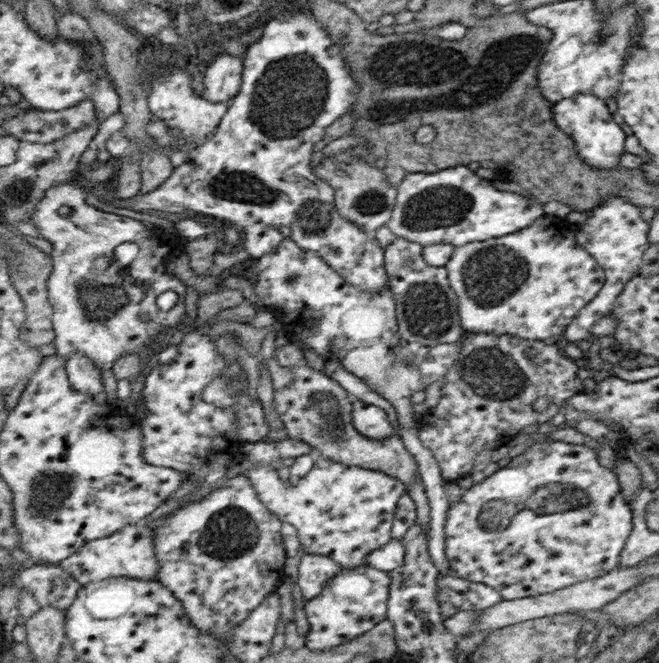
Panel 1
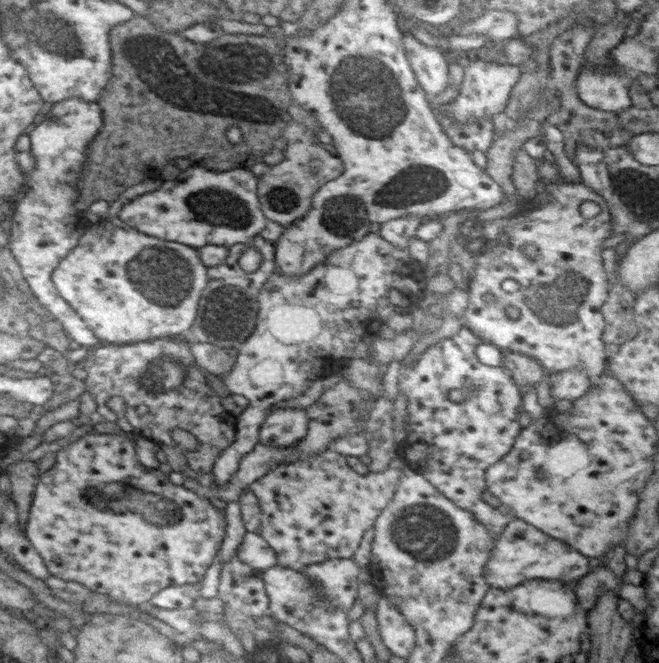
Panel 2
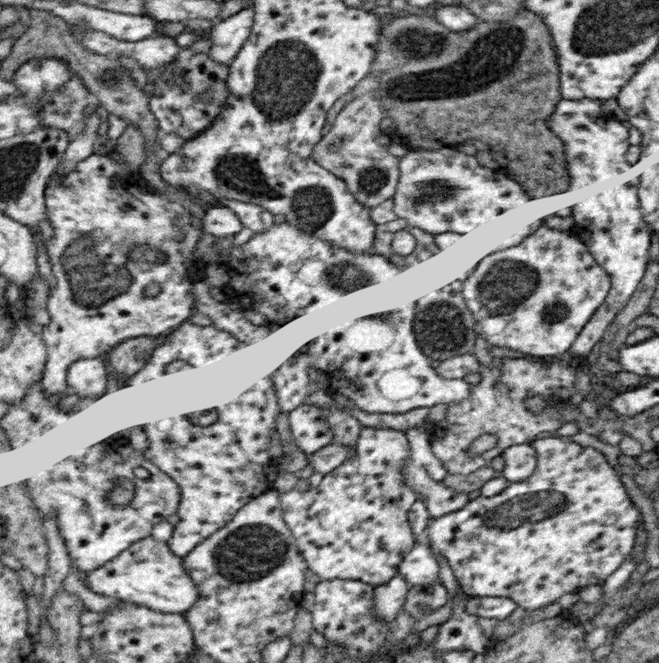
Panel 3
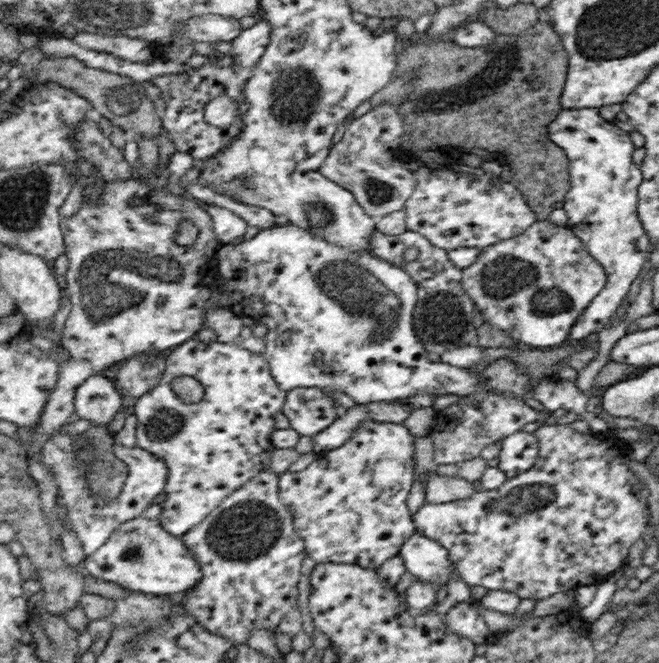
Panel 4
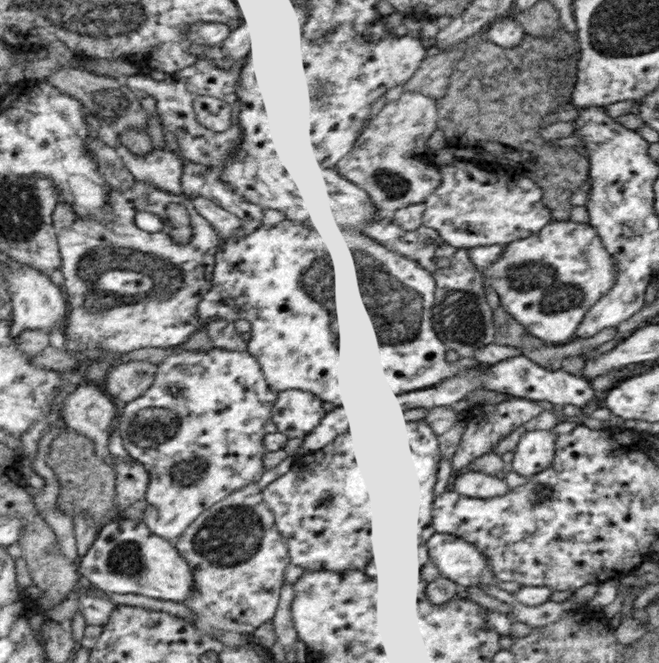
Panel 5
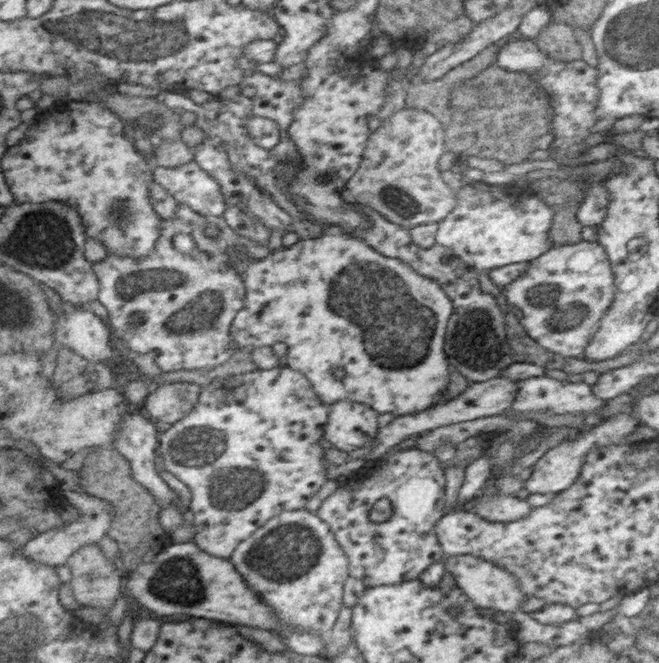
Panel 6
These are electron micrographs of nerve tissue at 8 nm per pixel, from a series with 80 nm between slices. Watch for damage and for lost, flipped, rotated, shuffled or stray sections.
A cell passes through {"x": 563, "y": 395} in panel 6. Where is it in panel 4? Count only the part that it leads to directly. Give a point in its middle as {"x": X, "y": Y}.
{"x": 337, "y": 319}

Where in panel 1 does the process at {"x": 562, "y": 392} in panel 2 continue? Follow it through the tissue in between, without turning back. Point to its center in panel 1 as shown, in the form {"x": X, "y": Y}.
{"x": 86, "y": 377}

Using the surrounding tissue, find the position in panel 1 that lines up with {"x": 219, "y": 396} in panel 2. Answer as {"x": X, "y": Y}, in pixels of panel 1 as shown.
{"x": 439, "y": 396}

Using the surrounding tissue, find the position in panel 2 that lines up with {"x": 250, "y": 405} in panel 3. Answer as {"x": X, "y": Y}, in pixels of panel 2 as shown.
{"x": 417, "y": 385}

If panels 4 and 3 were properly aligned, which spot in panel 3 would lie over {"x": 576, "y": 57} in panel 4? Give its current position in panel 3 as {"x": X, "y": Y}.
{"x": 574, "y": 52}

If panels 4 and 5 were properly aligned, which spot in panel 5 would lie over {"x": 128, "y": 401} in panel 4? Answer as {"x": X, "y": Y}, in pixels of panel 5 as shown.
{"x": 116, "y": 404}

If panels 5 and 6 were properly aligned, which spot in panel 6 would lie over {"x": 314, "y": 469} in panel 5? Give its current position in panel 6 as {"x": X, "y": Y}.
{"x": 367, "y": 483}

